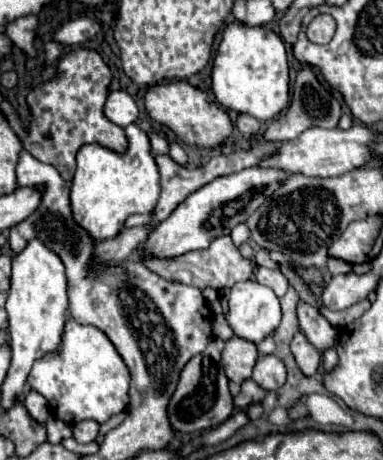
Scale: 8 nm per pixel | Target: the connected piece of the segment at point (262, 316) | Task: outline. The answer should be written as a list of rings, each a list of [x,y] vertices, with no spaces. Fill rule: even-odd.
[[[257,280],[239,282],[229,292],[227,322],[239,338],[259,344],[281,322],[279,298]]]

